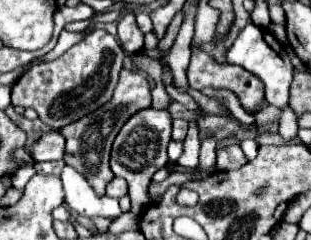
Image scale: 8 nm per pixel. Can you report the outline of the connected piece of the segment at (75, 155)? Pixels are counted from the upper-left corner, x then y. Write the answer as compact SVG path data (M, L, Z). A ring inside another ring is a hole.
M123 69L119 75L117 89L115 89L111 101L105 103L105 107L99 107L97 111L93 111L93 115L87 115L85 119L79 119L77 123L69 123L69 127L61 129L61 135L67 141L65 157L63 157L65 163L75 167L87 179L87 183L95 189L97 195L103 197L107 183L115 177L109 169L109 153L111 153L113 139L117 137L125 119L129 119L133 113L137 113L145 107L151 107L151 89L149 89L147 79L135 71Z

